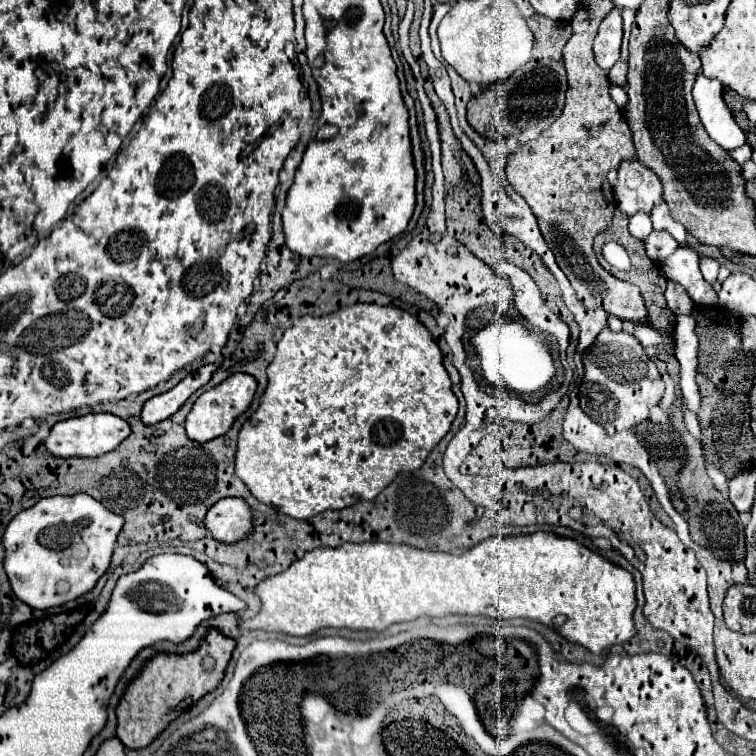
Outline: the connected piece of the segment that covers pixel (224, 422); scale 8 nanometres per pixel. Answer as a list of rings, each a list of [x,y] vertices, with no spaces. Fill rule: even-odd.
[[[233,373],[221,385],[205,391],[195,401],[191,413],[187,415],[187,423],[185,423],[187,437],[197,441],[197,443],[207,443],[211,439],[225,435],[231,429],[231,425],[235,423],[235,419],[249,409],[255,391],[257,391],[257,381],[253,375],[247,375],[247,373]]]

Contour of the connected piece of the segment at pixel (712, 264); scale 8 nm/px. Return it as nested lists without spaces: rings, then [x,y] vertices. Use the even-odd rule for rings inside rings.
[[[703,256],[700,258],[700,270],[704,279],[709,283],[716,281],[716,276],[718,274],[719,263],[717,260],[711,257]]]

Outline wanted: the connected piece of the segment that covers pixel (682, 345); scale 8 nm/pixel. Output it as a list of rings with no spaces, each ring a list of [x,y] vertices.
[[[683,315],[677,319],[675,329],[675,359],[681,365],[681,391],[685,403],[695,413],[699,411],[699,389],[695,383],[697,375],[697,335],[695,335],[695,319],[691,315]]]

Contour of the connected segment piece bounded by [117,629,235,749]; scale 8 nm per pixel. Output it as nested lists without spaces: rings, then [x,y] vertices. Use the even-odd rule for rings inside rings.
[[[209,629],[207,639],[201,641],[199,649],[187,655],[167,655],[159,653],[153,657],[147,667],[139,673],[139,677],[127,687],[119,707],[117,707],[117,737],[127,749],[143,749],[153,743],[153,739],[167,729],[181,715],[181,701],[191,697],[191,705],[195,705],[203,695],[213,691],[221,679],[225,677],[225,669],[231,659],[231,651],[235,649],[235,641],[221,635],[215,629]],[[215,657],[215,669],[205,671],[203,659]]]

